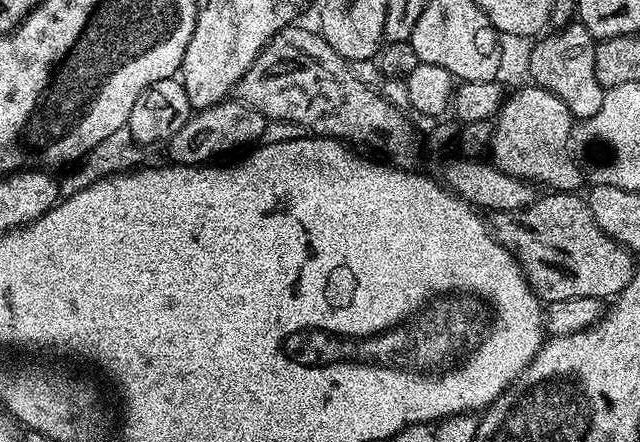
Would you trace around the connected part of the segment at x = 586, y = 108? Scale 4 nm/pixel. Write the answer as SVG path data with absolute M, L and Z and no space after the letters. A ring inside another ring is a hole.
M569 22L552 31L541 35L530 53L531 83L562 98L562 102L566 102L566 110L570 110L577 121L594 118L594 114L598 114L602 107L606 91L594 75L594 50L598 42L590 34L590 30L586 30L578 22Z

